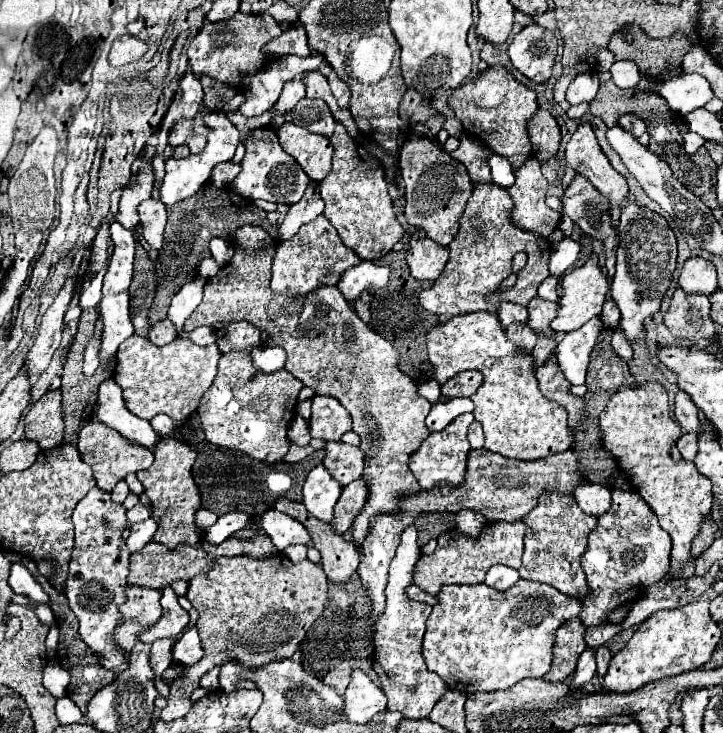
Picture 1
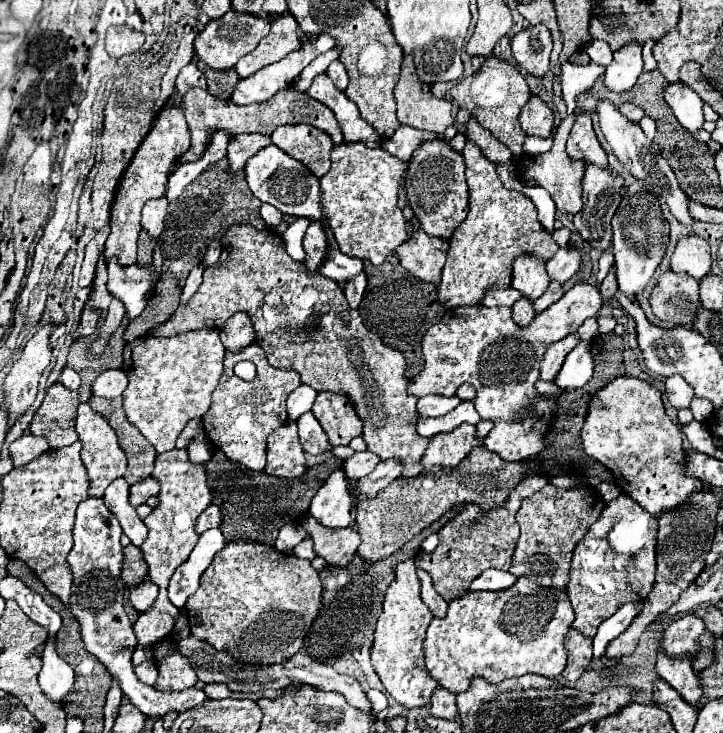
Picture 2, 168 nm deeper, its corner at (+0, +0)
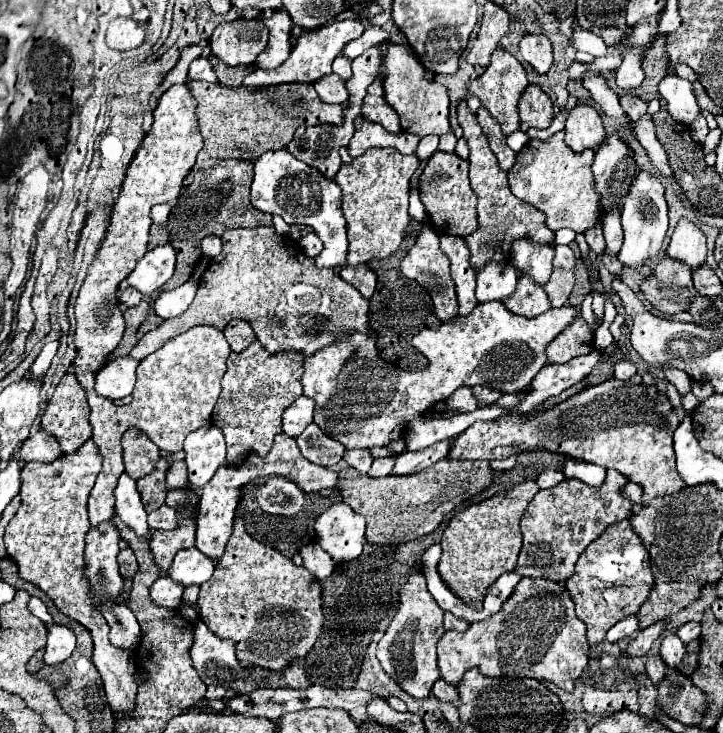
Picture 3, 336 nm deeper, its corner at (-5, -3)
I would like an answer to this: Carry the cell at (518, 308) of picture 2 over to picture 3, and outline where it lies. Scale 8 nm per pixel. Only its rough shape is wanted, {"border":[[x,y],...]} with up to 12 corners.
{"border":[[520,274],[512,298],[502,304],[512,314],[536,318],[552,308],[544,288]]}

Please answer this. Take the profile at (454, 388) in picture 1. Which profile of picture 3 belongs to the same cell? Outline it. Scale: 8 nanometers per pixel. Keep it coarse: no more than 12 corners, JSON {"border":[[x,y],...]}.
{"border":[[474,386],[478,402],[490,404],[502,396],[500,390]]}

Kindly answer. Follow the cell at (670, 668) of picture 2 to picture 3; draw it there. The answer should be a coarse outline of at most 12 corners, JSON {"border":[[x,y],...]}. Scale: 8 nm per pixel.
{"border":[[676,634],[664,636],[660,656],[676,668],[686,654]]}

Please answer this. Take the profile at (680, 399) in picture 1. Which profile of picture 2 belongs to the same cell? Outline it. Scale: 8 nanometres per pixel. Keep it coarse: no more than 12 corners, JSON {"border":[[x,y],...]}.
{"border":[[679,375],[667,377],[665,393],[671,407],[689,407],[691,385]]}

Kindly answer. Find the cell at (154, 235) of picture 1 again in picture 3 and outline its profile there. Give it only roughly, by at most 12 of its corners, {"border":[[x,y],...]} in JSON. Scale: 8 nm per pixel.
{"border":[[158,204],[152,208],[152,220],[166,224],[170,204]]}

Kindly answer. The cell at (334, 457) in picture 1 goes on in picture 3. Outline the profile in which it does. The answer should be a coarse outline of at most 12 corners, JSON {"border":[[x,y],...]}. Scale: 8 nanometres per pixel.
{"border":[[376,458],[370,476],[388,476],[394,458]]}

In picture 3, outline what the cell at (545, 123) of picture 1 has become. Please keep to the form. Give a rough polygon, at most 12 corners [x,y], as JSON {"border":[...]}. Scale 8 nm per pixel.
{"border":[[530,84],[518,102],[522,128],[548,128],[548,94]]}

